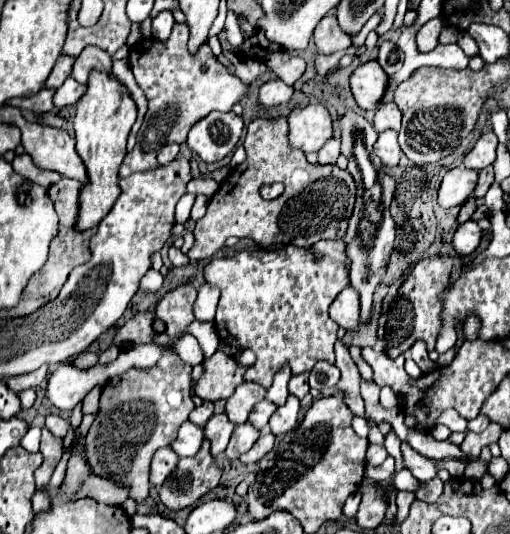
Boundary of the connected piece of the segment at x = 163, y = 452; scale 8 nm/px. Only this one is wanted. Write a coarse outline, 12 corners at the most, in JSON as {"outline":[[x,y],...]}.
{"outline":[[170,447],[156,451],[150,483],[160,487],[178,457]]}

